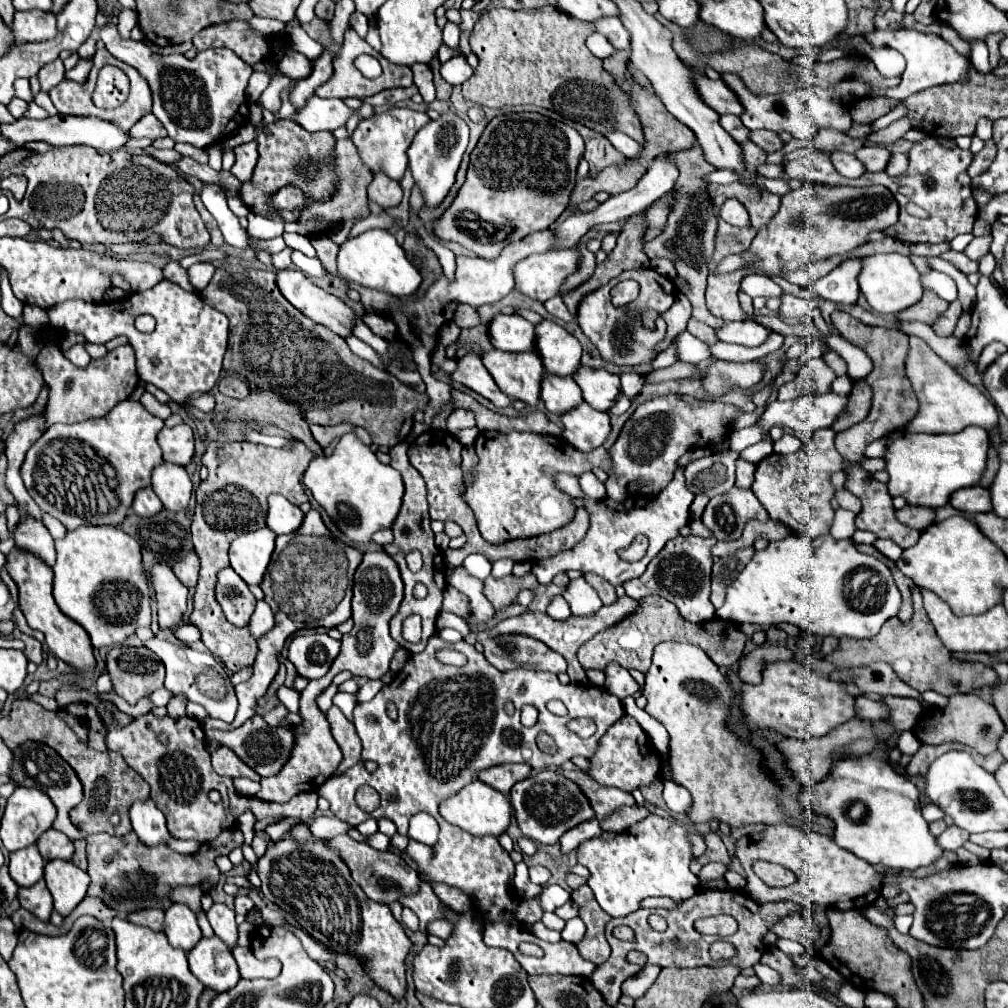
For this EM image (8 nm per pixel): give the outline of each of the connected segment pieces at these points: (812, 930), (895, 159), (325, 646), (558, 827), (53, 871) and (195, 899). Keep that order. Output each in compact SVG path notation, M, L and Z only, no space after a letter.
M789 913L781 917L779 921L775 921L771 931L779 937L799 941L801 945L809 945L809 941L817 937L817 927L811 921L807 921L801 913Z
M895 153L895 155L891 157L891 161L887 163L885 171L887 171L887 173L891 173L891 175L899 175L899 173L905 173L905 171L907 171L907 155Z
M313 633L313 635L299 635L289 645L289 661L295 665L297 673L305 679L319 679L323 677L333 659L339 653L341 643L331 639L327 633Z
M543 769L537 775L519 781L511 789L511 805L513 805L513 813L515 813L521 833L543 845L557 843L561 833L595 817L587 797L583 797L583 793L579 793L579 787L573 781L569 781L567 777L563 777L551 769Z
M63 859L47 861L43 877L53 897L53 907L63 917L67 917L77 907L77 903L87 895L89 877L71 861L63 861Z
M177 887L177 889L173 889L169 893L171 901L175 901L175 903L181 903L183 901L195 913L201 909L201 903L199 903L199 897L201 895L203 895L203 891L199 887Z

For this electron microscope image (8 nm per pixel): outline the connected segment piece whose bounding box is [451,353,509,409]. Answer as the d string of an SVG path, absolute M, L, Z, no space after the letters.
M465 355L463 359L457 361L457 371L451 375L455 381L463 383L465 387L473 389L475 393L483 395L485 399L489 399L491 403L495 403L495 407L503 409L509 407L509 397L503 395L499 391L499 387L495 385L493 377L489 375L489 371L483 367L481 357L479 355Z

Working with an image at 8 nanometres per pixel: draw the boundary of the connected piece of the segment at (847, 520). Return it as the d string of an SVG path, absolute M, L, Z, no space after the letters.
M839 507L835 511L835 521L833 521L833 527L831 527L831 537L835 537L835 539L849 539L855 531L857 531L855 515Z

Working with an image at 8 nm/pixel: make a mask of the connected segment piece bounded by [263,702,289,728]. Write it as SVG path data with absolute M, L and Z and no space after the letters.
M279 702L274 709L263 715L263 718L271 728L274 728L276 725L281 723L288 713L289 711L285 708L285 706Z

